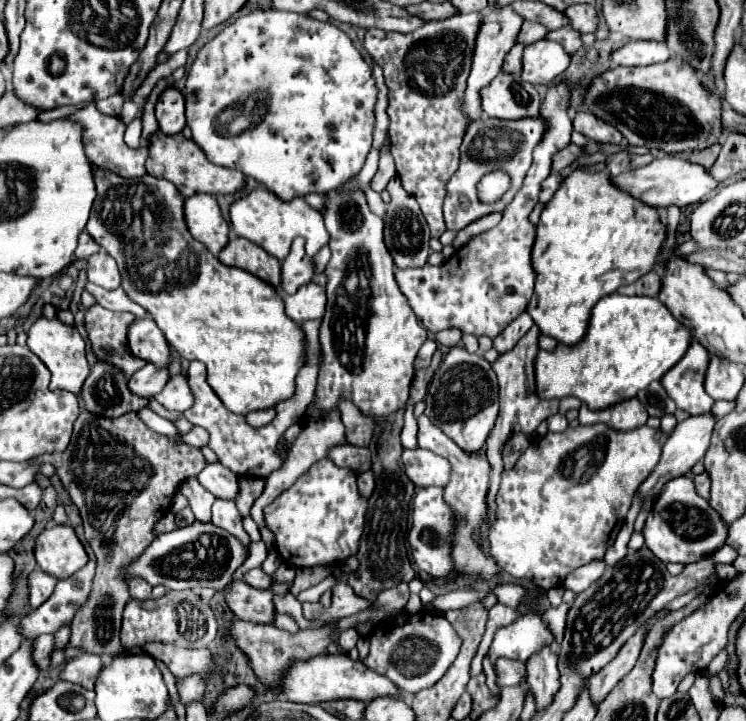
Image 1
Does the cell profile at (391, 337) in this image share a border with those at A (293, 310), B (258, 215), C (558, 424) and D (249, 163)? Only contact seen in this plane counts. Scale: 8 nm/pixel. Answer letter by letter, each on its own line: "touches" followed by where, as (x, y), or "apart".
A: touches (325, 301)
B: touches (326, 227)
C: apart
D: touches (334, 190)

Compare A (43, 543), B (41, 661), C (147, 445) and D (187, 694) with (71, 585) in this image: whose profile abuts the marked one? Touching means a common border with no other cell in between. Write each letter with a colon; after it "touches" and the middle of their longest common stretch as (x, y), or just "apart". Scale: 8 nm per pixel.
A: touches (76, 572)
B: touches (42, 634)
C: touches (90, 595)
D: apart

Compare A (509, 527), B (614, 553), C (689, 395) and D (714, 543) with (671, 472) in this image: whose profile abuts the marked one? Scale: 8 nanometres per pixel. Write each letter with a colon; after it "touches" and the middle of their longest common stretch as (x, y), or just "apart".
A: touches (655, 465)
B: touches (640, 497)
C: touches (700, 414)
D: touches (668, 481)

